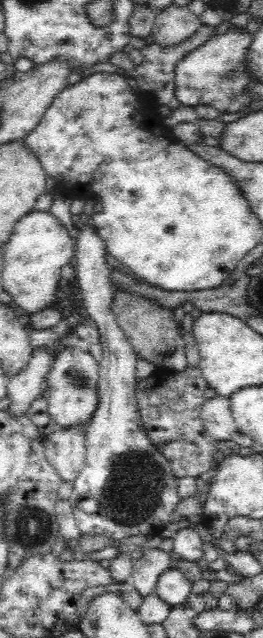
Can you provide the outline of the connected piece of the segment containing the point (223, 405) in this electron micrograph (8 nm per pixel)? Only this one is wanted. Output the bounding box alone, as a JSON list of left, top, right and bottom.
[199,394,238,443]

